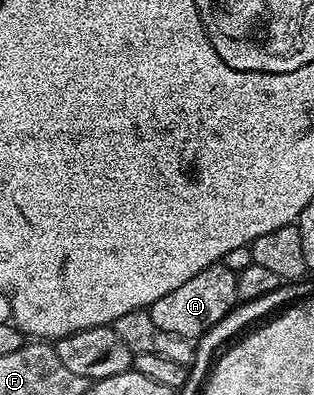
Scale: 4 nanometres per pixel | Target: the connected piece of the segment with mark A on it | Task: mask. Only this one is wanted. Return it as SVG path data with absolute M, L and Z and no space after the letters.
M219 262L203 269L203 273L195 273L191 281L186 281L184 285L179 285L179 289L167 293L167 297L159 297L159 301L155 301L147 310L151 321L155 321L159 329L197 341L205 331L227 317L238 303L237 272L227 269L224 262Z

